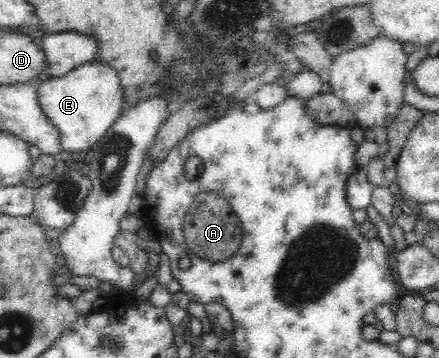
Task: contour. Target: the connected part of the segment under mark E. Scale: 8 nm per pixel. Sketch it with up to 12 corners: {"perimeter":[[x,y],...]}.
{"perimeter":[[100,61],[43,80],[44,116],[63,151],[91,148],[126,108]]}

